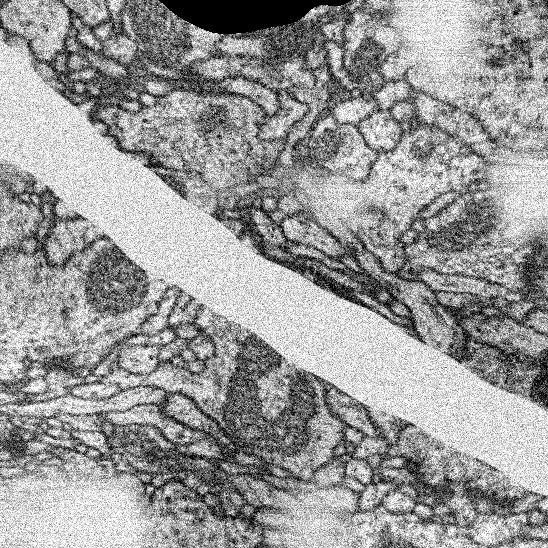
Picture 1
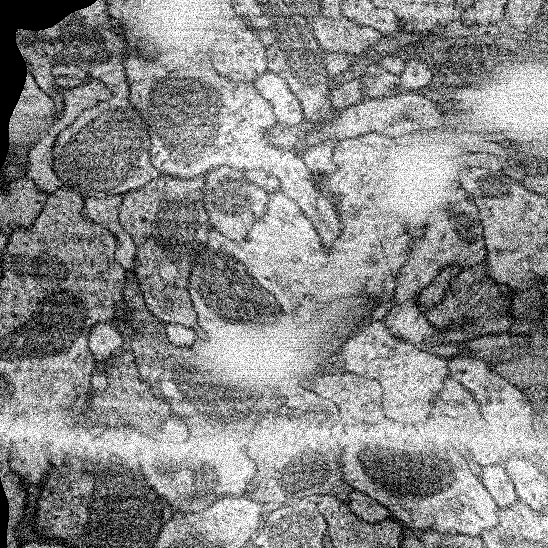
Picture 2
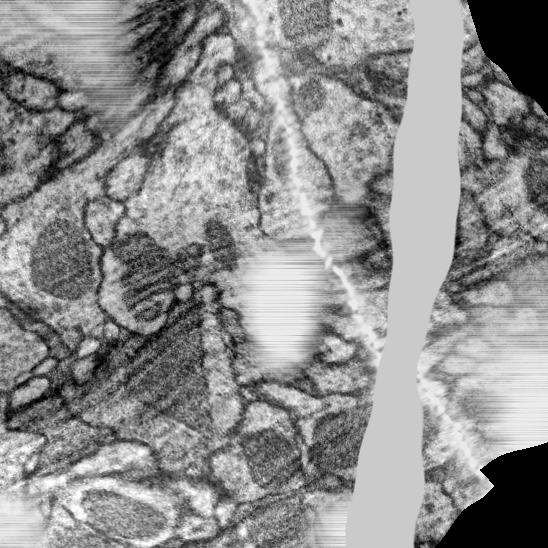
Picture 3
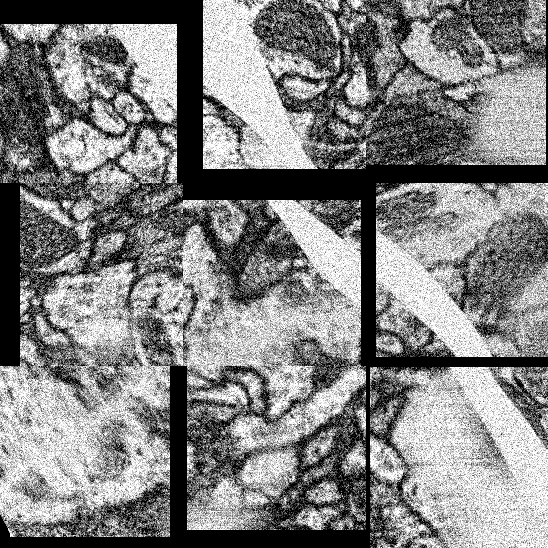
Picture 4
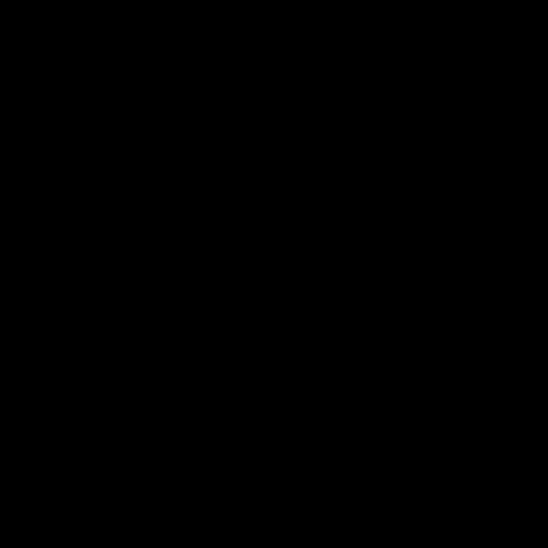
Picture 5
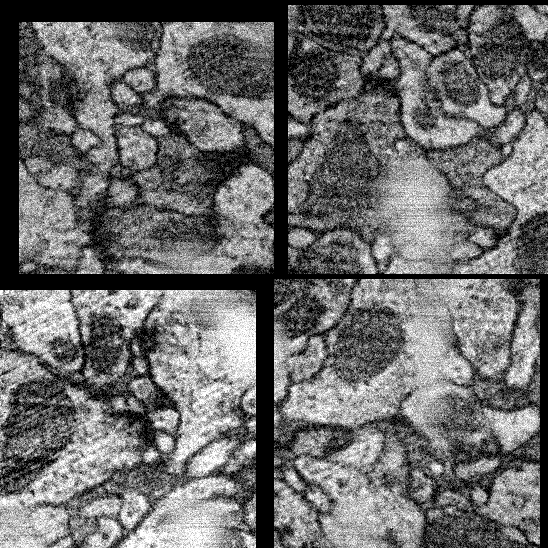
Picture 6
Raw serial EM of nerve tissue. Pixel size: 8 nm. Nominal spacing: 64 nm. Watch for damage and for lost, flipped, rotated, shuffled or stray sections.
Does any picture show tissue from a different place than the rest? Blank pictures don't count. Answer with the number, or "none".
1

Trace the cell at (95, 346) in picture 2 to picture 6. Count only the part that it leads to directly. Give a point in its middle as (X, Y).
(482, 238)

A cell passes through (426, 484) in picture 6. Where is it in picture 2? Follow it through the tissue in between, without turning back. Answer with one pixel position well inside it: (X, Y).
(29, 368)

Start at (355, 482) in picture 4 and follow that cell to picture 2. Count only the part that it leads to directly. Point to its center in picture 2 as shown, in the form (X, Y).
(287, 41)

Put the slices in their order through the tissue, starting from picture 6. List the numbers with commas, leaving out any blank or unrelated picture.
6, 3, 4, 2

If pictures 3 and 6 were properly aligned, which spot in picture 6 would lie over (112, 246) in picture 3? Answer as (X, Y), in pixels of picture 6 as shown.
(313, 330)

